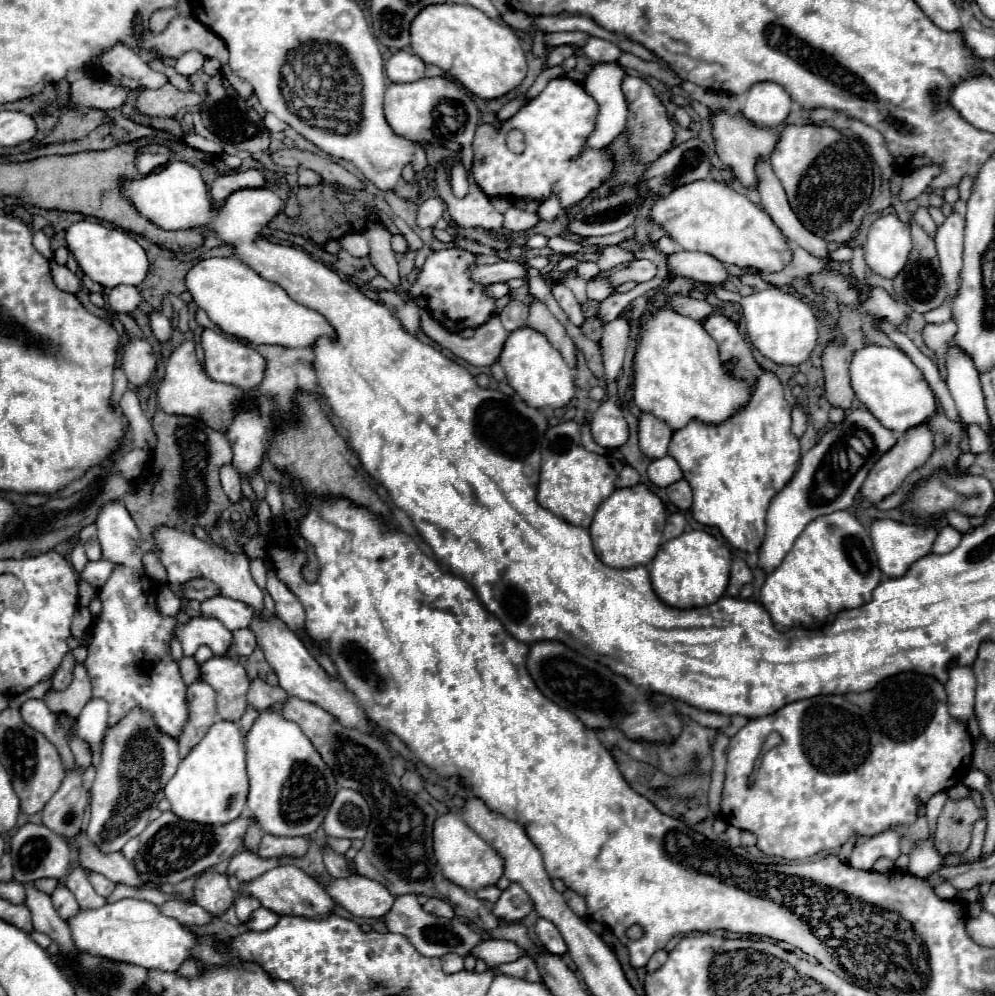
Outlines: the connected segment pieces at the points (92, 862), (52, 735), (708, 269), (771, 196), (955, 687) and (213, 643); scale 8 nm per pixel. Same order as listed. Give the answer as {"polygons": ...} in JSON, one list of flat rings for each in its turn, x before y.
{"polygons":[[[83,833,75,835,71,839,71,843,77,843,81,849,81,867,101,873,107,879,111,879,113,883,121,883,127,887,143,887,145,885,141,875,135,873,133,865,125,859,125,855,121,851,99,853,99,849,95,849,95,845,91,845]],[[27,699,21,705,21,715,27,725,31,725,35,731,43,733,47,737,47,741,57,747,65,771,79,771,75,765,75,757,67,745,65,733,57,721,57,715,53,715,41,699]],[[677,251,667,255,667,263,669,263,669,277,681,275,713,285,721,285,729,281,729,273,725,265,719,259,711,257,709,253]],[[761,161,757,165,757,173,759,173,759,185,757,191,761,195,761,207,771,215,771,219,775,221,775,225,783,231,783,235,801,245,803,249,807,249,811,255,817,257,827,257,829,253,829,245,817,237,815,233,811,233,793,213,793,209,789,207,785,189,779,185,779,179,773,175,769,161]],[[955,665,949,671,949,681,945,683,945,689,949,697,949,715,961,723,967,723,973,717,975,707,975,677,971,667]],[[197,617,187,625,177,625,175,635,181,639,183,655,193,655,199,645,209,645,217,657,227,657,227,649,233,645,233,633,219,619,209,617]]]}

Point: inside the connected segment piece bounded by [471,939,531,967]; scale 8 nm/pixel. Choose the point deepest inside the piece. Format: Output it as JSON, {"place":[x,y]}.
{"place":[495,951]}

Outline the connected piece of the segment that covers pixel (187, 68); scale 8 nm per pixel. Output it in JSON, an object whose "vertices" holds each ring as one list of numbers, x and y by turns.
{"vertices":[[191,51,191,53,185,53,183,57,177,59,175,71,181,73,181,75,193,75,203,67,203,63,205,63,205,57,197,51]]}

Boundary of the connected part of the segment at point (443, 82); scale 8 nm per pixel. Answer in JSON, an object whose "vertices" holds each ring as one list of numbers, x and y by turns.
{"vertices":[[447,77,419,79,413,83,391,83,385,91,385,119,395,135,411,141,417,147,427,147,427,145,443,147,445,141,449,137,453,137,453,133,457,133,459,129,441,129,441,127,437,129,437,125,433,121,433,111,441,101,459,101,461,105,465,105,465,111,459,113,461,131,467,123,469,123,469,127,475,129,475,121,469,121,469,119,479,119,479,111,471,99,471,93,467,89,463,89,463,85,459,85,457,81,447,79]]}

